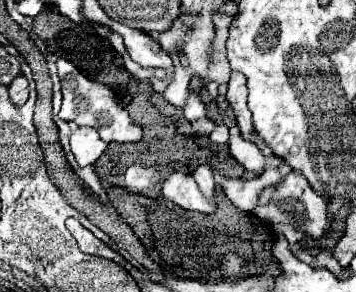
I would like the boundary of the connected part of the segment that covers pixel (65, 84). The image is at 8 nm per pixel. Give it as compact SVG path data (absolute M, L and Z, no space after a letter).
M59 60L57 68L59 68L59 78L61 78L61 90L63 90L63 106L57 114L61 120L71 120L77 126L91 126L101 134L101 138L105 142L125 144L125 142L139 142L143 138L143 130L137 124L133 124L127 110L119 104L117 96L111 88L85 78L67 60Z

